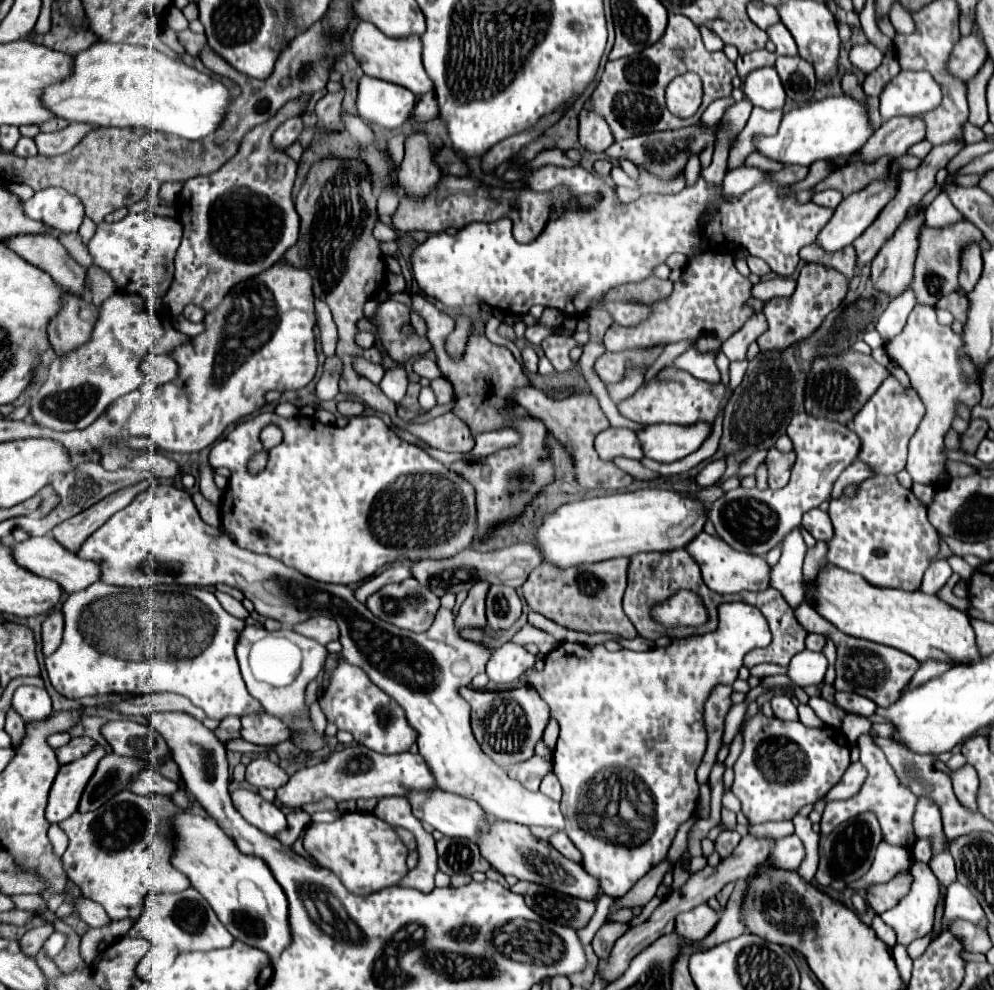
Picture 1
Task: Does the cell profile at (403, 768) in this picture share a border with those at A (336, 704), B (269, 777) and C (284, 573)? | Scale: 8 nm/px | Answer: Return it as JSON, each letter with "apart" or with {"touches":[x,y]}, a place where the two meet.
{"A":{"touches":[377,751]},"B":{"touches":[284,783]},"C":{"touches":[428,767]}}

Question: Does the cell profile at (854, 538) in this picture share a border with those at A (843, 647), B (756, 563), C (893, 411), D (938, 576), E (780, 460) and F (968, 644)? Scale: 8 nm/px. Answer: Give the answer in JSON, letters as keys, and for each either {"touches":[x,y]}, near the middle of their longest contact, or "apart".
{"A":"apart","B":"apart","C":{"touches":[885,474]},"D":{"touches":[924,572]},"E":"apart","F":{"touches":[868,581]}}

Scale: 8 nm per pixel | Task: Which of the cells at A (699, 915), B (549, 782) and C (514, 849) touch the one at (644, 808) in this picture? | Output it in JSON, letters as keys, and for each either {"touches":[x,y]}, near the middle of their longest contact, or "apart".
{"A":"apart","B":{"touches":[559,782]},"C":{"touches":[592,875]}}

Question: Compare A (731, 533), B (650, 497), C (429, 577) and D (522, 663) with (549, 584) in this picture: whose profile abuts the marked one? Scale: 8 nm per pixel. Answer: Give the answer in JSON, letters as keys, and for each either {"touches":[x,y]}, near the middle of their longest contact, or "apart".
{"A":"apart","B":{"touches":[583,563]},"C":{"touches":[528,575]},"D":"apart"}

